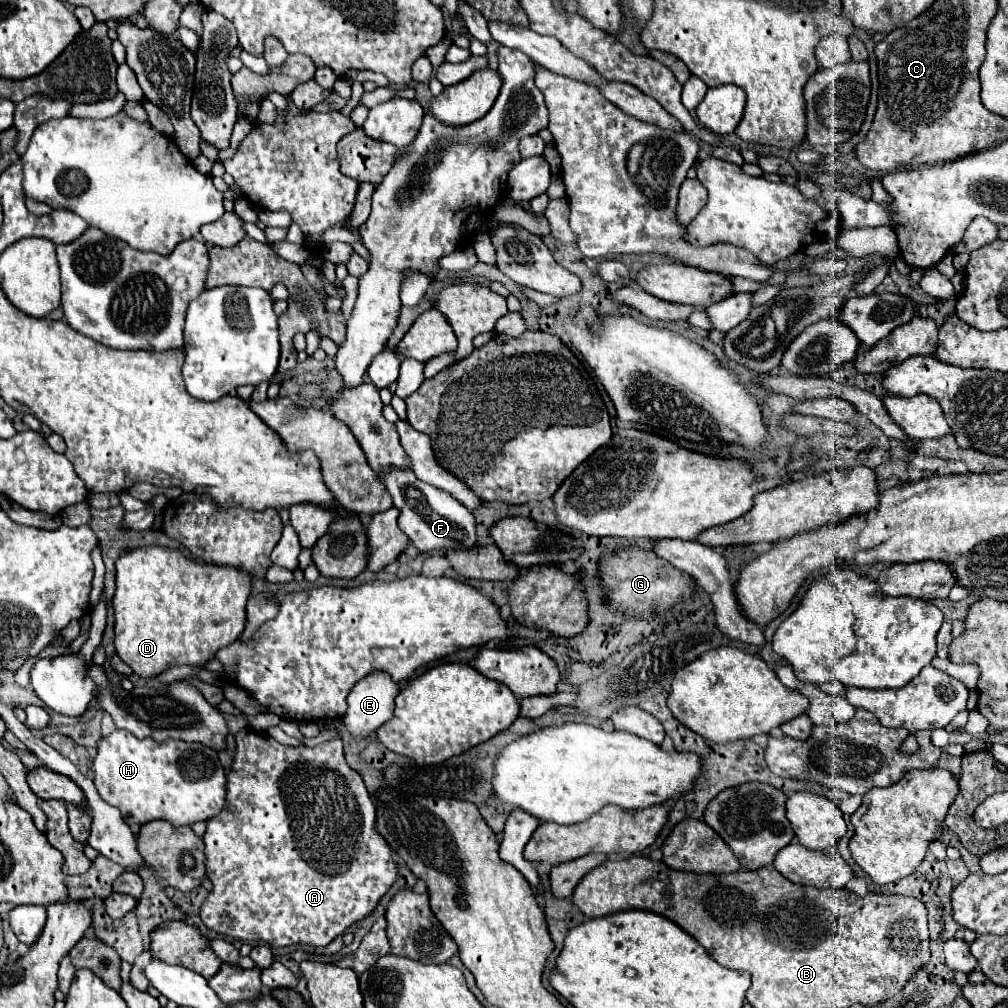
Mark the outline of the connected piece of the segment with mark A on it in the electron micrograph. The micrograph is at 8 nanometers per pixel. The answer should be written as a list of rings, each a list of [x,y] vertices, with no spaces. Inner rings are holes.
[[[245,727],[239,733],[235,733],[235,743],[237,743],[237,749],[235,749],[233,765],[227,773],[225,807],[219,815],[215,815],[207,821],[207,831],[203,835],[205,857],[207,857],[207,875],[213,883],[213,891],[209,893],[209,897],[205,899],[205,903],[201,907],[201,919],[215,933],[221,933],[227,937],[237,937],[237,939],[243,939],[249,943],[263,941],[273,947],[285,947],[285,945],[295,945],[295,943],[305,943],[305,945],[315,945],[315,947],[329,945],[351,923],[369,915],[375,909],[377,901],[387,893],[387,889],[397,879],[397,865],[391,857],[391,847],[375,829],[375,807],[369,799],[365,783],[363,783],[361,775],[345,763],[341,737],[319,743],[315,747],[287,747],[287,745],[277,743],[273,737],[269,737],[265,733],[255,733]]]

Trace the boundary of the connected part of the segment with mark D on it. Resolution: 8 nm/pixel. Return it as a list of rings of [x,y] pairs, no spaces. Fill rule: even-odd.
[[[151,545],[123,553],[115,561],[117,589],[111,601],[115,613],[115,651],[143,677],[157,675],[173,665],[203,665],[219,649],[237,641],[245,629],[245,603],[251,595],[251,577],[231,566],[201,565],[177,549]]]

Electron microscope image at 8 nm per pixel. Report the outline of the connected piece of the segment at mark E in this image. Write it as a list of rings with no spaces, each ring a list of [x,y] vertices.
[[[369,673],[365,679],[361,679],[349,693],[347,697],[347,711],[337,723],[337,731],[347,731],[353,737],[369,737],[373,735],[385,721],[393,717],[393,707],[395,707],[395,697],[399,693],[399,685],[391,683],[391,677],[385,673]]]

